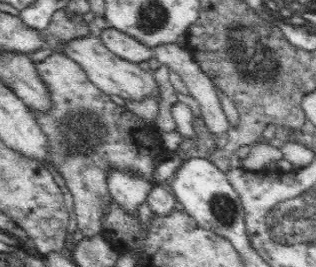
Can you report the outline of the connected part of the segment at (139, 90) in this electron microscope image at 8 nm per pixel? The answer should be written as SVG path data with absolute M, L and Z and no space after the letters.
M89 29L87 32L78 32L74 38L69 38L60 43L61 54L76 61L103 93L109 95L121 95L125 99L141 99L143 95L157 95L157 82L147 71L137 67L125 59L117 57L107 49L103 40L99 37L99 31Z

